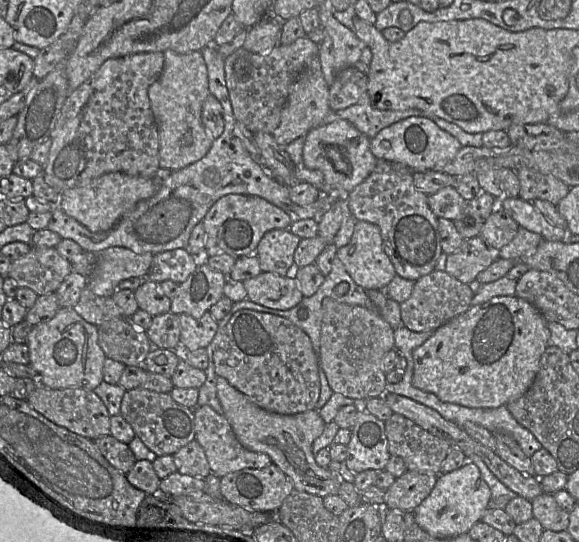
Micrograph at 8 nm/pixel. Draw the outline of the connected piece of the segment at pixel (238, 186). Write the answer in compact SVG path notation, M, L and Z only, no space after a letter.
M208 45L200 52L207 66L209 93L221 103L225 122L223 133L213 140L209 152L202 159L173 171L167 179L159 181L159 189L154 196L141 201L108 231L99 233L89 231L77 220L68 216L59 205L54 205L52 219L47 229L62 238L75 241L86 252L99 253L110 247L124 247L138 254L156 255L165 251L188 248L194 227L202 222L210 208L227 194L259 196L283 209L292 222L310 218L319 219L330 209L335 200L345 196L336 193L322 194L307 206L292 202L289 187L276 181L259 160L254 160L235 135L237 120L226 87L223 57L214 45Z

